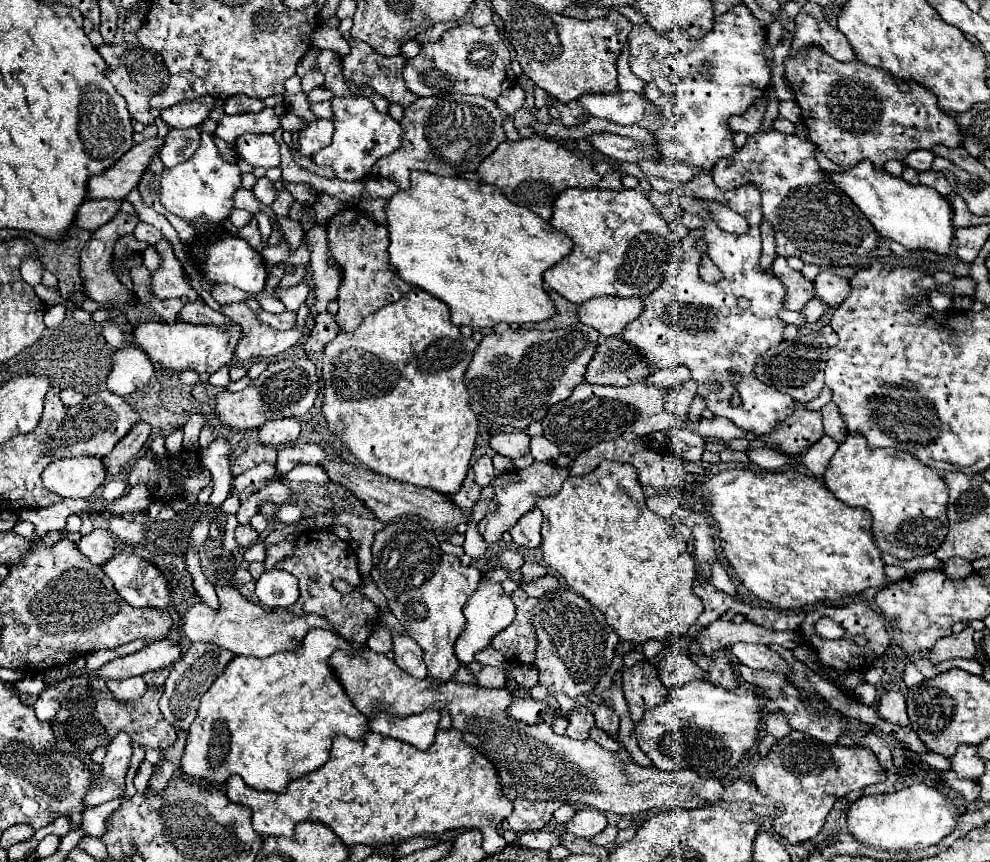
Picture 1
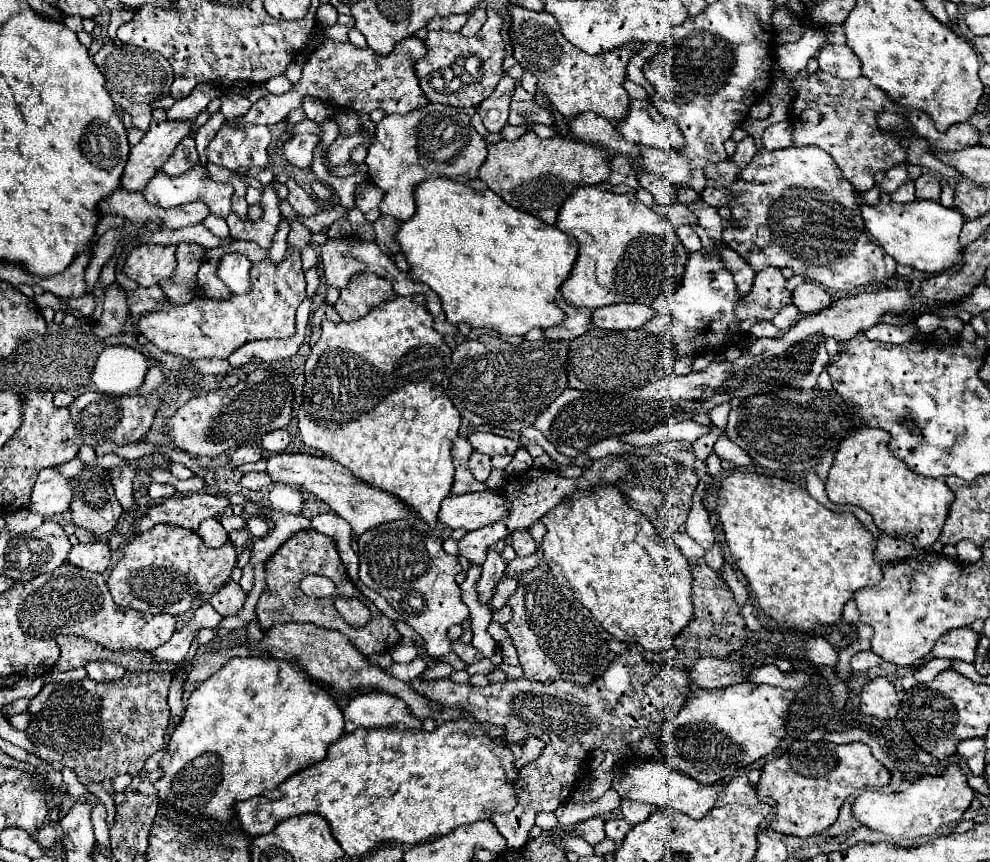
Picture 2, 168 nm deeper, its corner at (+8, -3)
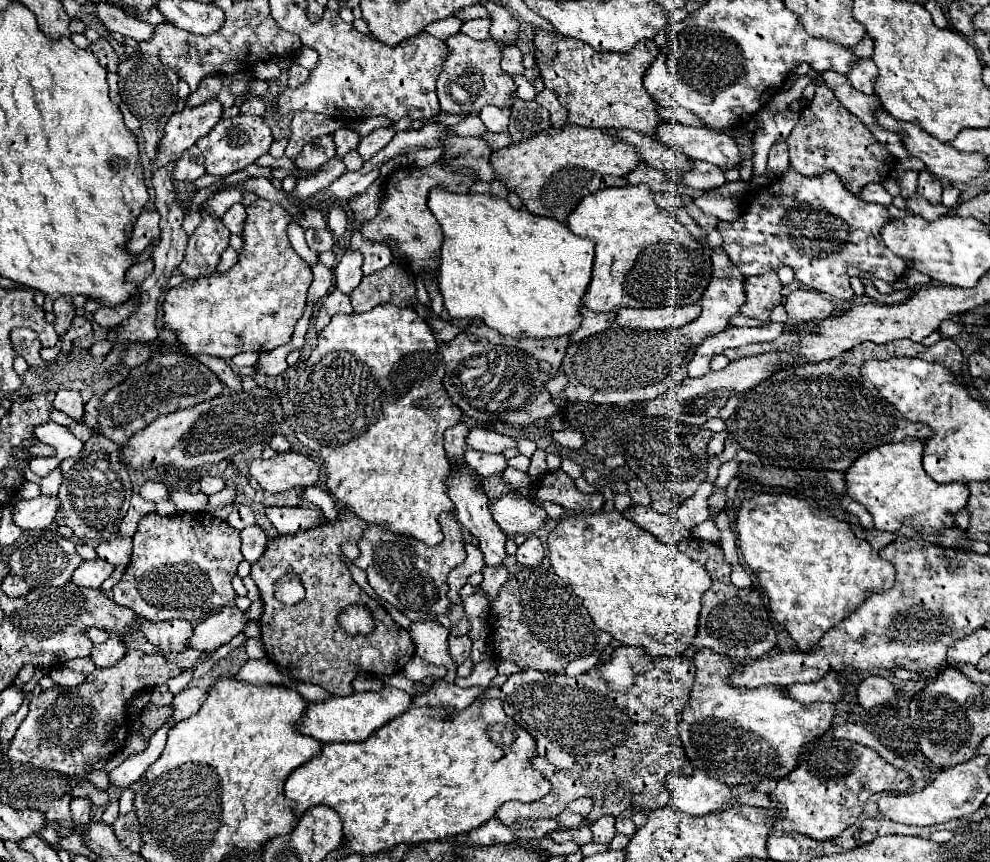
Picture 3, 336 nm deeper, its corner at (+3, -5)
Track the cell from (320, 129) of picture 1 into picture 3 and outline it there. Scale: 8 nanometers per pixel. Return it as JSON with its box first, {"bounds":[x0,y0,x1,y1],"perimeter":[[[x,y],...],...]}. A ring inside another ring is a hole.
{"bounds":[295,135,335,171],"perimeter":[[[325,135],[325,137],[317,137],[311,143],[307,143],[303,147],[303,151],[299,153],[299,157],[295,159],[295,163],[303,171],[315,171],[325,161],[329,161],[333,155],[335,155],[333,139],[329,139],[329,135]]]}

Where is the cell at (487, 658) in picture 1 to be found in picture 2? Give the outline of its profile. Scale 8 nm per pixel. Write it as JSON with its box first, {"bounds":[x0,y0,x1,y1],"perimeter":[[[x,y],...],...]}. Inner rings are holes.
{"bounds":[452,639,482,665],"perimeter":[[[460,639],[454,641],[452,651],[454,651],[454,653],[456,653],[456,655],[466,663],[466,665],[472,665],[472,663],[476,663],[476,661],[482,659],[482,653],[480,653],[478,649],[474,649],[472,643],[462,643]]]}

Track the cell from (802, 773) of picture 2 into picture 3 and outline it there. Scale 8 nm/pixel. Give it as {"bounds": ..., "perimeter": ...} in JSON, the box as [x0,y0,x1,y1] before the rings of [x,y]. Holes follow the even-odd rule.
{"bounds":[769,739,909,841],"perimeter":[[[817,739],[805,745],[801,763],[787,777],[779,779],[775,791],[769,795],[773,801],[779,801],[787,807],[787,817],[779,819],[775,829],[827,841],[855,823],[861,807],[871,795],[881,791],[903,793],[909,787],[909,775],[889,765],[873,749],[847,739]]]}

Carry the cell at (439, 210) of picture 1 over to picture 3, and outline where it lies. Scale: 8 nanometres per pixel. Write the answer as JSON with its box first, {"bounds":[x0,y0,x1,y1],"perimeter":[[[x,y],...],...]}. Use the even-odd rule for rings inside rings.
{"bounds":[427,187,595,339],"perimeter":[[[435,187],[429,193],[427,205],[443,231],[437,281],[451,319],[477,317],[485,325],[497,329],[501,335],[537,339],[569,335],[581,325],[579,307],[585,287],[591,279],[595,251],[595,243],[591,239],[571,233],[567,225],[555,219],[533,215],[527,209],[515,209],[505,199],[489,193],[459,195]]]}

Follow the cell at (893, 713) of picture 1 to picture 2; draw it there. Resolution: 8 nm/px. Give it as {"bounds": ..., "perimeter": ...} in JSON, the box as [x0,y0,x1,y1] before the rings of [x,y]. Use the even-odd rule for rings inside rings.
{"bounds":[860,677,900,719],"perimeter":[[[876,677],[862,687],[860,693],[862,713],[876,719],[892,719],[896,717],[898,707],[900,707],[900,699],[894,691],[894,685],[886,677]]]}

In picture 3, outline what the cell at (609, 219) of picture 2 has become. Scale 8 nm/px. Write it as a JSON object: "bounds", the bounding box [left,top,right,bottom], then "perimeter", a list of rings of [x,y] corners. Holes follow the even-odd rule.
{"bounds":[567,185,711,311],"perimeter":[[[627,185],[599,189],[587,195],[567,219],[569,229],[595,241],[595,263],[591,283],[581,303],[593,311],[615,311],[617,307],[665,307],[665,305],[693,305],[701,299],[709,279],[711,261],[709,251],[667,211],[653,201],[647,185]]]}

